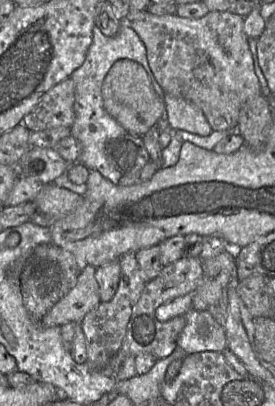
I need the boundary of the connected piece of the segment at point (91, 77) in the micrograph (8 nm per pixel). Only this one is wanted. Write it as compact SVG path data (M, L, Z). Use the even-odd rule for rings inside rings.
M126 22L120 27L118 33L113 37L105 36L101 30L94 25L92 31L92 42L87 51L84 62L70 75L75 84L75 120L70 127L71 136L81 145L81 153L76 163L85 165L89 170L97 170L109 181L117 184L123 176L107 160L105 155L105 143L109 139L128 133L104 108L102 98L102 84L105 75L113 63L119 59L131 59L141 64L151 81L155 92L163 97L163 88L156 81L149 66L144 43L135 30Z

